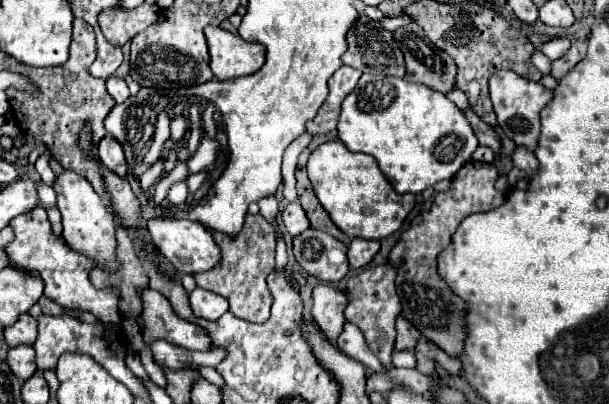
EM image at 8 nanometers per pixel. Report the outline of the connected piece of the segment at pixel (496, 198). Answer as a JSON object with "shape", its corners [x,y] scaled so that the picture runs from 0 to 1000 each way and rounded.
{"shape":[[[767,399],[764,413],[750,423],[741,463],[731,478],[714,483],[708,522],[691,527],[675,547],[675,562],[658,582],[639,631],[642,651],[655,651],[655,681],[649,700],[662,750],[662,785],[681,804],[701,844],[721,854],[741,884],[754,884],[760,874],[767,839],[767,750],[754,740],[741,710],[734,710],[727,686],[721,686],[718,631],[741,601],[741,582],[767,532],[806,522],[829,498],[829,483],[813,468],[816,438],[819,423],[813,408]]]}

